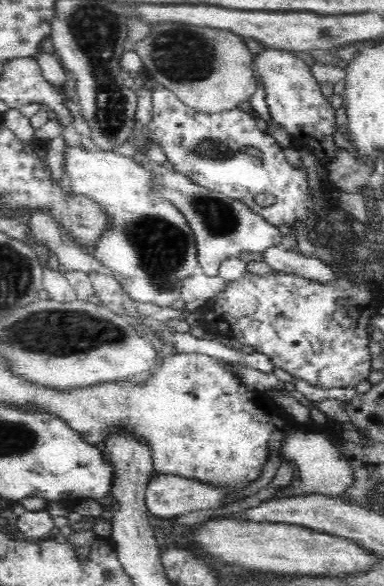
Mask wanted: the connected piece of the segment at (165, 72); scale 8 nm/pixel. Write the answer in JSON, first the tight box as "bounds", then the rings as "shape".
{"bounds":[137,21,256,114],"shape":[[[178,21],[156,22],[146,40],[137,43],[137,53],[156,81],[168,87],[180,100],[206,114],[235,109],[256,94],[254,56],[240,35],[211,27]]]}

